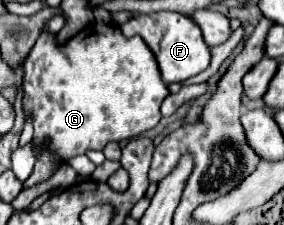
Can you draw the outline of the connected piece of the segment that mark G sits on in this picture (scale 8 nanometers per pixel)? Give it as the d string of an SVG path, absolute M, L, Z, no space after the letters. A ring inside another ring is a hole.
M90 24L64 46L56 44L54 34L42 34L24 62L22 90L26 114L34 114L36 154L40 154L42 144L48 140L56 162L68 162L90 148L102 150L108 142L128 140L154 128L162 118L160 104L170 94L168 84L160 80L160 68L156 68L156 58L148 52L148 44L140 36L122 36L114 24Z

